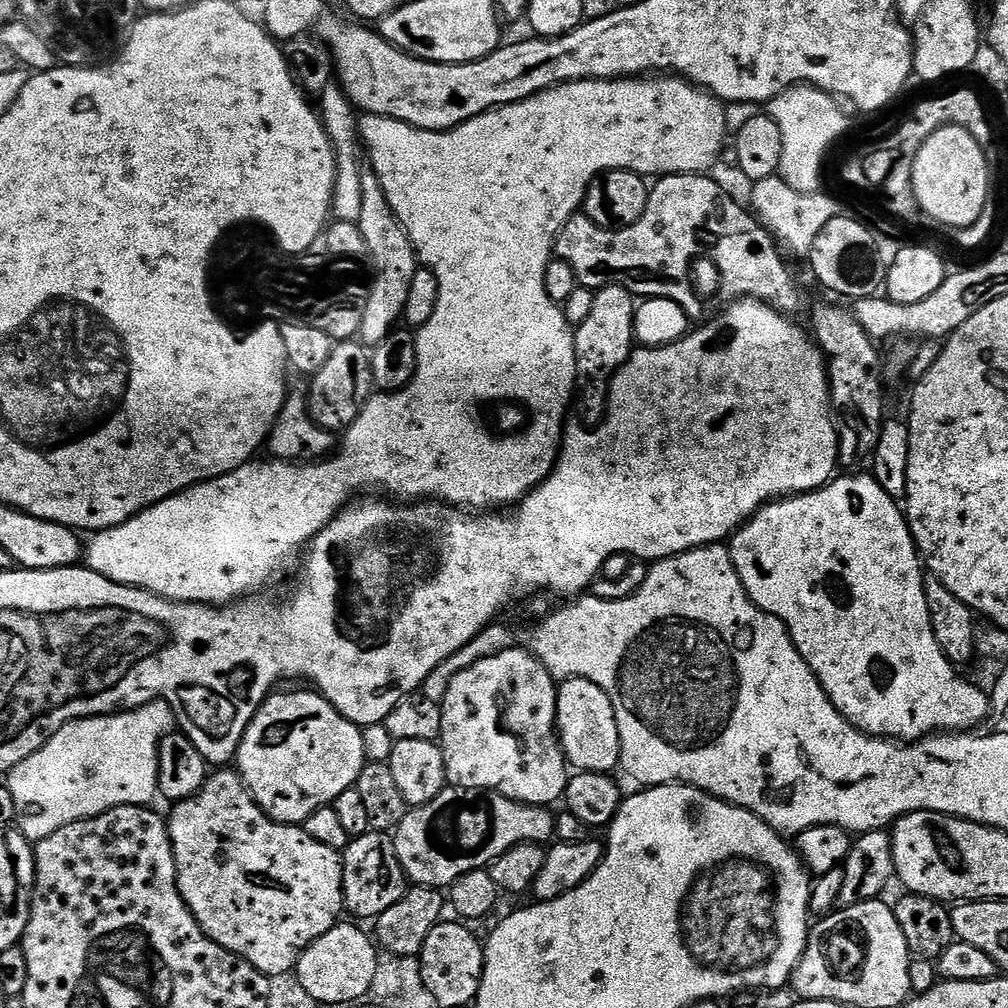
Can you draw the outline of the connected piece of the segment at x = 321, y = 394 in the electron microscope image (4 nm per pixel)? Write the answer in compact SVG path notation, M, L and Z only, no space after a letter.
M356 338L333 343L329 361L311 377L309 384L312 385L306 388L308 416L327 432L343 433L356 421L364 403L374 394L369 349Z

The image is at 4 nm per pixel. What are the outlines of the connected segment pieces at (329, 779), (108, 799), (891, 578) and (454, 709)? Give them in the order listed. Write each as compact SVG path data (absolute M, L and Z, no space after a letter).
M319 691L284 692L281 696L269 695L256 711L246 734L240 740L240 750L234 761L249 794L256 799L263 815L278 824L303 825L310 814L319 808L327 808L342 794L342 790L355 788L358 774L365 766L362 750L361 725L350 722Z
M162 699L151 700L146 706L135 708L129 712L117 712L115 716L89 716L86 720L71 720L66 726L62 726L62 730L58 730L58 734L54 734L49 738L38 751L30 754L30 758L18 762L18 766L14 766L12 771L7 773L6 783L10 794L14 798L14 810L16 811L14 817L15 827L27 840L35 842L42 838L50 838L50 834L54 834L54 830L62 830L62 826L70 826L79 820L89 820L111 808L130 806L131 804L151 805L153 803L152 799L157 799L158 796L158 750L160 749L160 740L167 732L173 731L175 724L176 715L172 713L170 705Z
M840 474L831 482L824 485L823 488L818 488L814 492L806 492L802 496L789 496L779 500L773 500L759 508L752 515L751 520L737 530L730 538L730 551L732 553L732 561L736 567L738 578L742 582L742 586L746 590L746 594L751 600L756 603L763 612L769 612L771 616L777 616L781 622L788 628L790 638L794 642L794 646L798 650L798 654L802 654L802 658L810 666L810 670L814 670L814 674L818 678L818 682L822 686L822 690L826 690L826 694L830 698L830 702L834 702L836 709L845 716L854 727L860 731L868 733L870 736L883 736L889 740L898 740L901 742L911 742L913 740L923 740L925 736L933 734L943 734L945 732L967 732L975 729L977 726L983 725L990 716L990 696L987 691L983 692L980 688L975 688L968 680L963 680L959 676L957 665L952 664L942 654L942 650L938 646L938 638L934 638L934 630L930 626L930 610L926 606L926 594L924 593L924 582L926 579L925 573L922 571L922 561L920 553L916 551L916 541L912 539L912 531L908 528L908 521L905 513L902 511L901 505L897 501L890 498L890 494L886 494L886 490L882 490L882 486L878 486L875 476L865 474L865 476L856 476L860 474Z
M522 648L482 658L453 678L440 705L442 734L438 743L444 752L444 774L451 787L495 790L519 804L552 806L563 797L570 775L556 730L558 684L540 659Z

